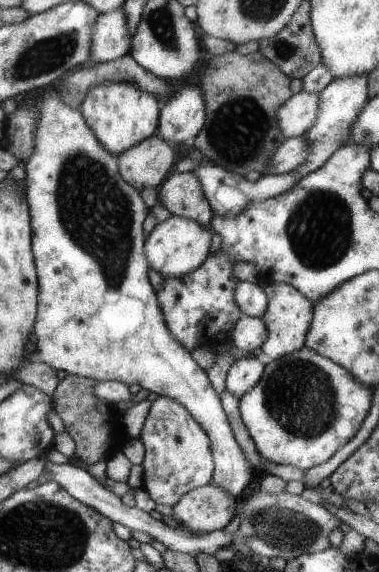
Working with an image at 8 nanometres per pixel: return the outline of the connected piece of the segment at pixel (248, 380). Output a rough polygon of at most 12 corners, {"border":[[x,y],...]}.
{"border":[[256,357],[235,360],[225,390],[240,398],[263,375]]}

